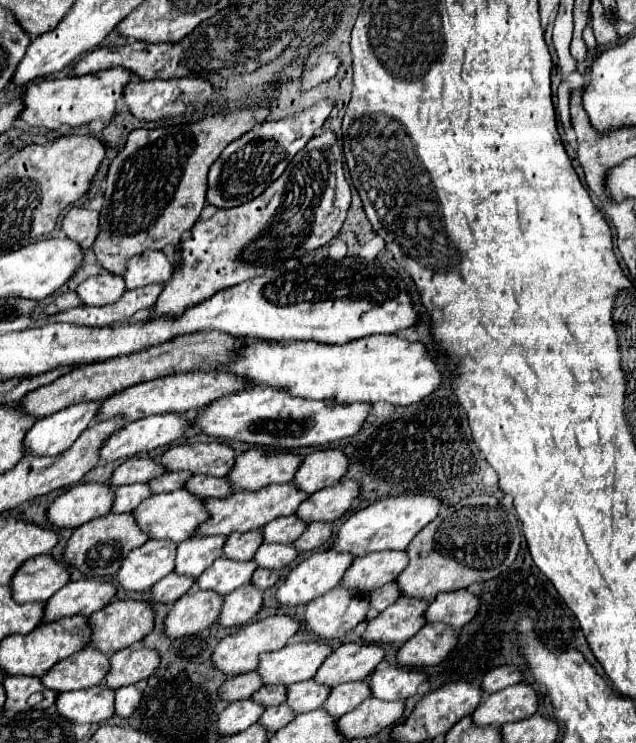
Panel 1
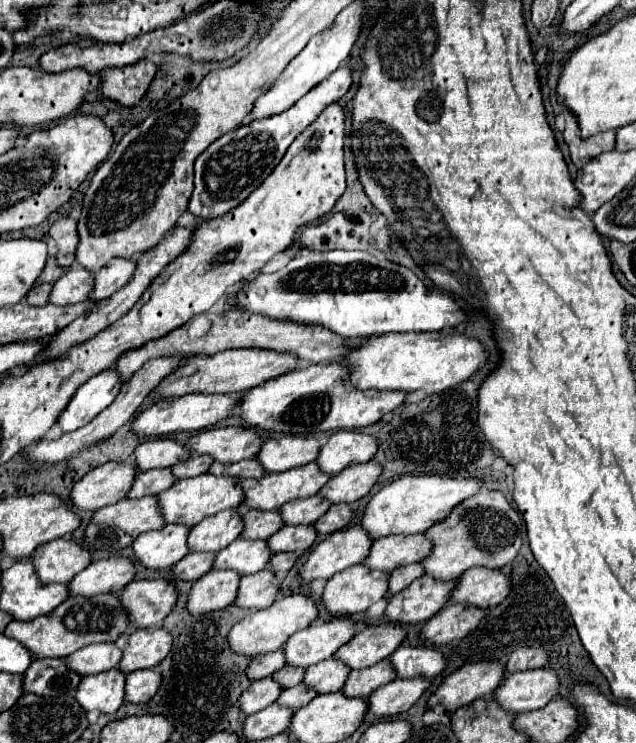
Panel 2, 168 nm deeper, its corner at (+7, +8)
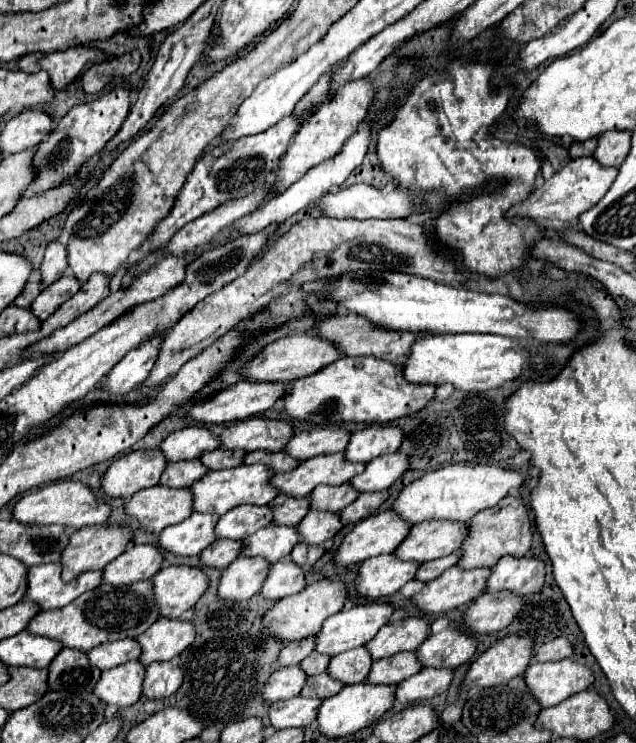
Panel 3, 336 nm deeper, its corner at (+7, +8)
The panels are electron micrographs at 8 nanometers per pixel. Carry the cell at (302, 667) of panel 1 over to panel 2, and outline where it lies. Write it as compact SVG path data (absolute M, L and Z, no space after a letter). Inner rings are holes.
M332 618L326 622L314 622L312 626L296 632L284 646L286 662L292 666L308 668L338 652L352 636L356 636L356 620Z

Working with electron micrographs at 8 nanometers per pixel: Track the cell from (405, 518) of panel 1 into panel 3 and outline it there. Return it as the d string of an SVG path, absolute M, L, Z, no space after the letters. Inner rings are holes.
M448 464L434 472L424 474L422 478L406 484L400 490L400 496L392 502L390 510L400 516L406 524L420 524L428 520L456 520L466 522L476 512L484 508L492 508L504 498L512 488L518 488L524 482L524 476L516 470L506 470L490 464Z

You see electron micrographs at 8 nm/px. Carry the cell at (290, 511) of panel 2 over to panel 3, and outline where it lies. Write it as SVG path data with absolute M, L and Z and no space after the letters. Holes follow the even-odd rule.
M344 484L344 486L316 486L310 494L310 510L340 512L354 498L358 498L358 492L350 484Z

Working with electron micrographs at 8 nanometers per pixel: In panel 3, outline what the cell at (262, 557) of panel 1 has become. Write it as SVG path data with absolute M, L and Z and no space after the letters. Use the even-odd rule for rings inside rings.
M308 512L298 524L300 542L304 544L324 544L342 528L336 512Z

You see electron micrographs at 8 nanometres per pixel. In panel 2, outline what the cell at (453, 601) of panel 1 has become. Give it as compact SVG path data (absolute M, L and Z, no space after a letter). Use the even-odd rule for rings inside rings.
M492 568L466 570L454 588L450 602L466 602L480 608L492 608L508 596L508 572Z

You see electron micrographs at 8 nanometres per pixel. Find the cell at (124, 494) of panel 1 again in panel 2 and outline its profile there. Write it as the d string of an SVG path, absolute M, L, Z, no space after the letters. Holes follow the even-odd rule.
M156 468L148 472L140 472L132 484L132 490L128 492L128 498L142 498L148 494L160 494L168 486L172 486L176 478L172 476L172 468Z

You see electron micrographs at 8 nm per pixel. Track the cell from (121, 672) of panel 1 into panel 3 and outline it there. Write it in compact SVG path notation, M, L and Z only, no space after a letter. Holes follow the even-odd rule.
M160 618L144 634L136 636L136 642L142 648L138 660L144 666L156 660L172 660L184 648L188 648L192 640L194 640L194 628L190 622Z

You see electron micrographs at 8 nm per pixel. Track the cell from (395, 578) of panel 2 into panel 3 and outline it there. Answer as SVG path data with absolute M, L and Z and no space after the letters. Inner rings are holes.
M450 554L450 556L444 556L444 558L436 558L436 560L424 562L424 564L420 564L420 568L416 572L416 580L428 582L428 580L440 576L440 572L444 572L446 568L454 566L456 560L458 560L458 554Z

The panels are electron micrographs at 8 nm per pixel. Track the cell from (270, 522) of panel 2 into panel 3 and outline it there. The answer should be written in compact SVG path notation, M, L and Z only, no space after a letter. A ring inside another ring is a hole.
M276 496L268 508L272 510L274 514L274 524L276 526L296 526L306 514L308 514L308 504L310 500L308 498L302 498L302 500L296 500L296 498L290 498L290 496Z

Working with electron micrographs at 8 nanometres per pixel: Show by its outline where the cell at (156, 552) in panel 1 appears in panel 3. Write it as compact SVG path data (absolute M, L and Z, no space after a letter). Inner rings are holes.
M194 512L184 522L166 526L158 536L158 548L176 556L196 556L216 540L212 536L212 526L216 526L216 520L218 516Z

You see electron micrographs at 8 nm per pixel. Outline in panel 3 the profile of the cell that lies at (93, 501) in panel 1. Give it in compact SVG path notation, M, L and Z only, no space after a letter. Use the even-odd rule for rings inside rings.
M136 450L114 460L100 478L100 490L110 498L130 498L132 494L156 486L160 472L168 466L162 452Z

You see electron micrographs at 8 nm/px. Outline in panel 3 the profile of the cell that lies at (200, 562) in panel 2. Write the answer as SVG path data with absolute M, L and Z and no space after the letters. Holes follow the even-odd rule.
M216 540L206 550L200 552L200 562L208 568L226 568L232 560L236 560L236 552L240 552L240 542L234 540Z

